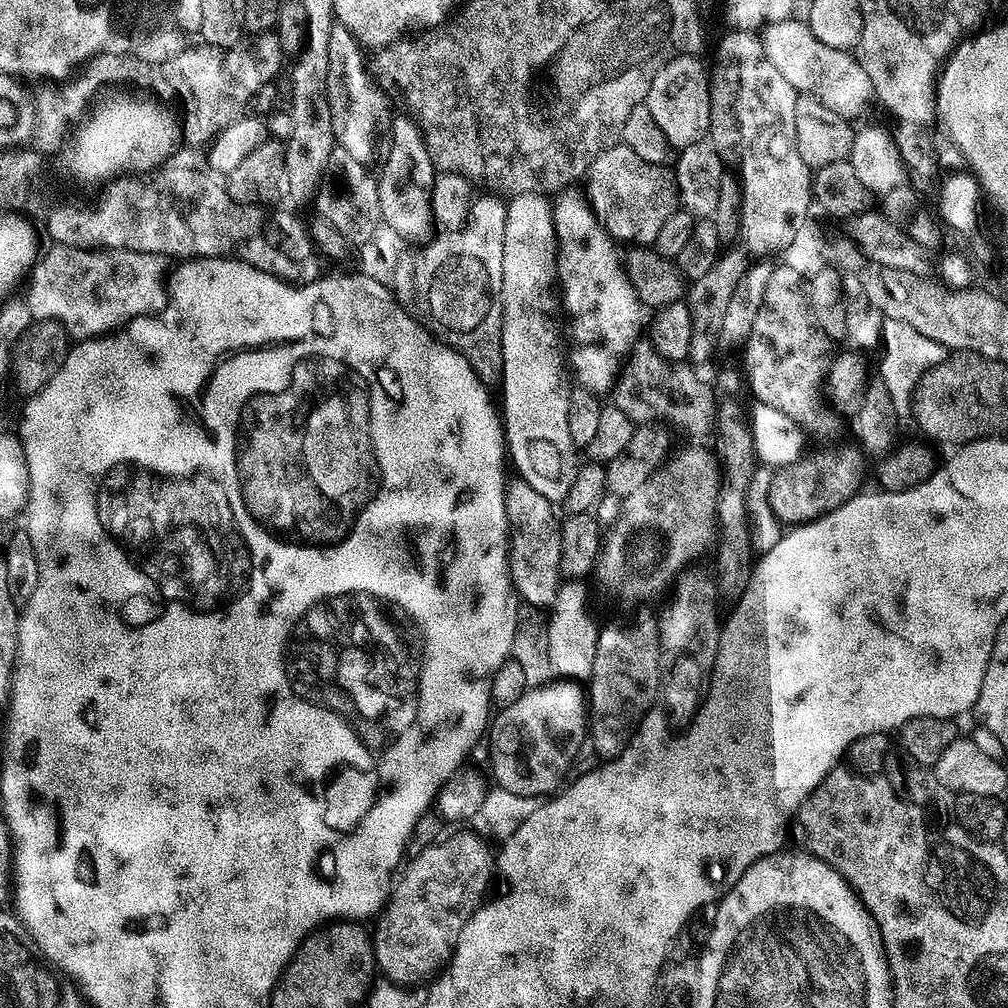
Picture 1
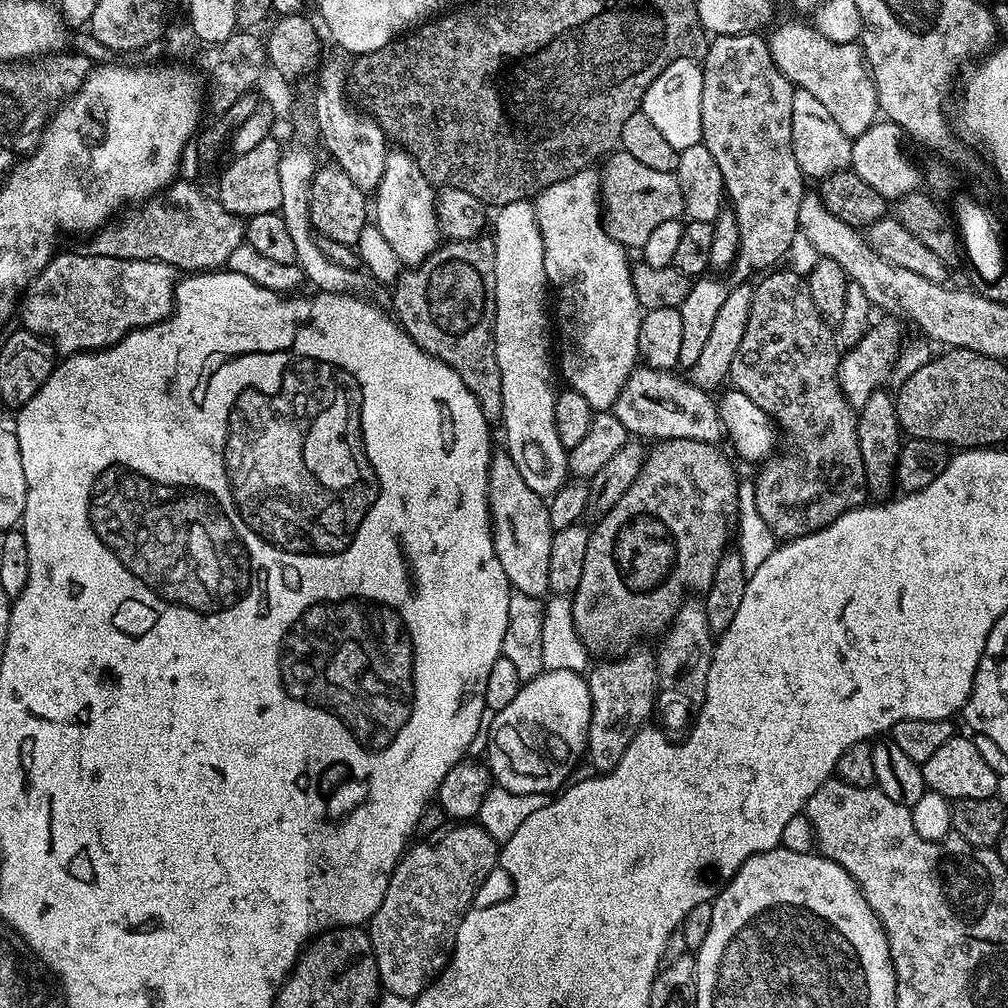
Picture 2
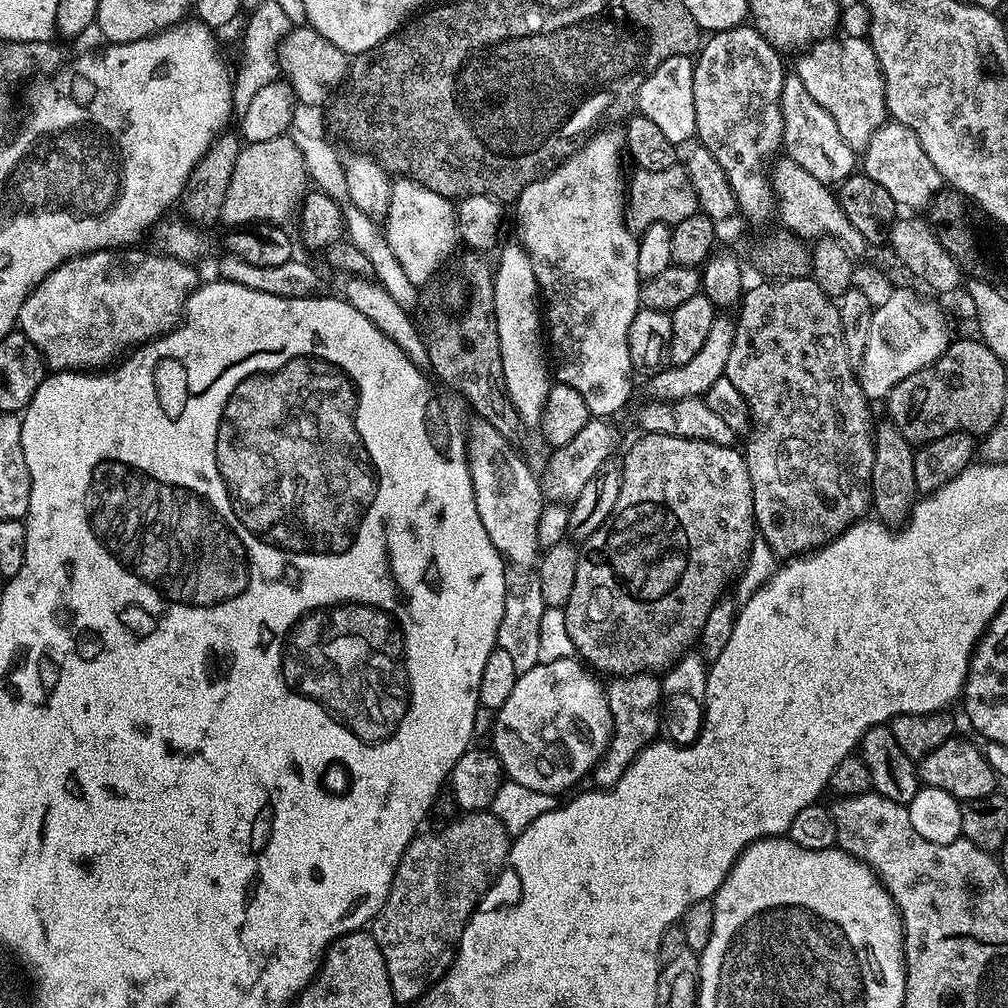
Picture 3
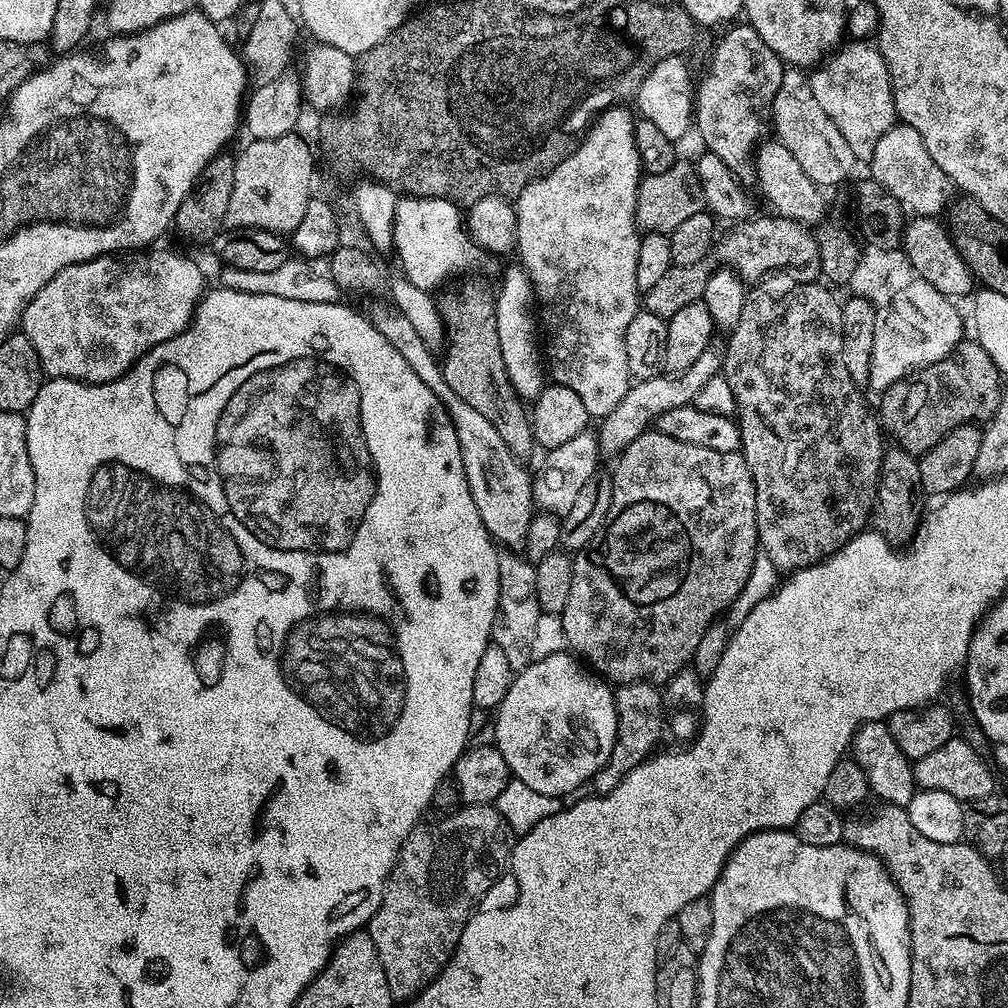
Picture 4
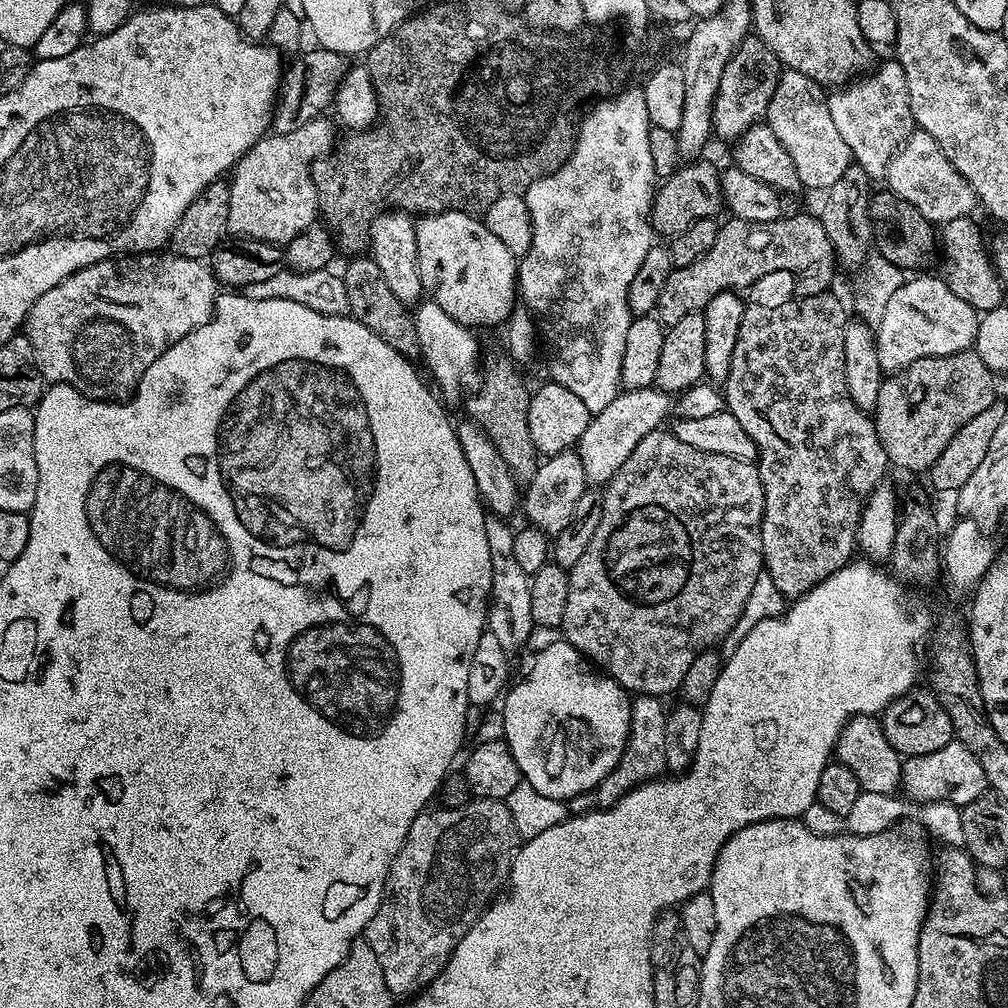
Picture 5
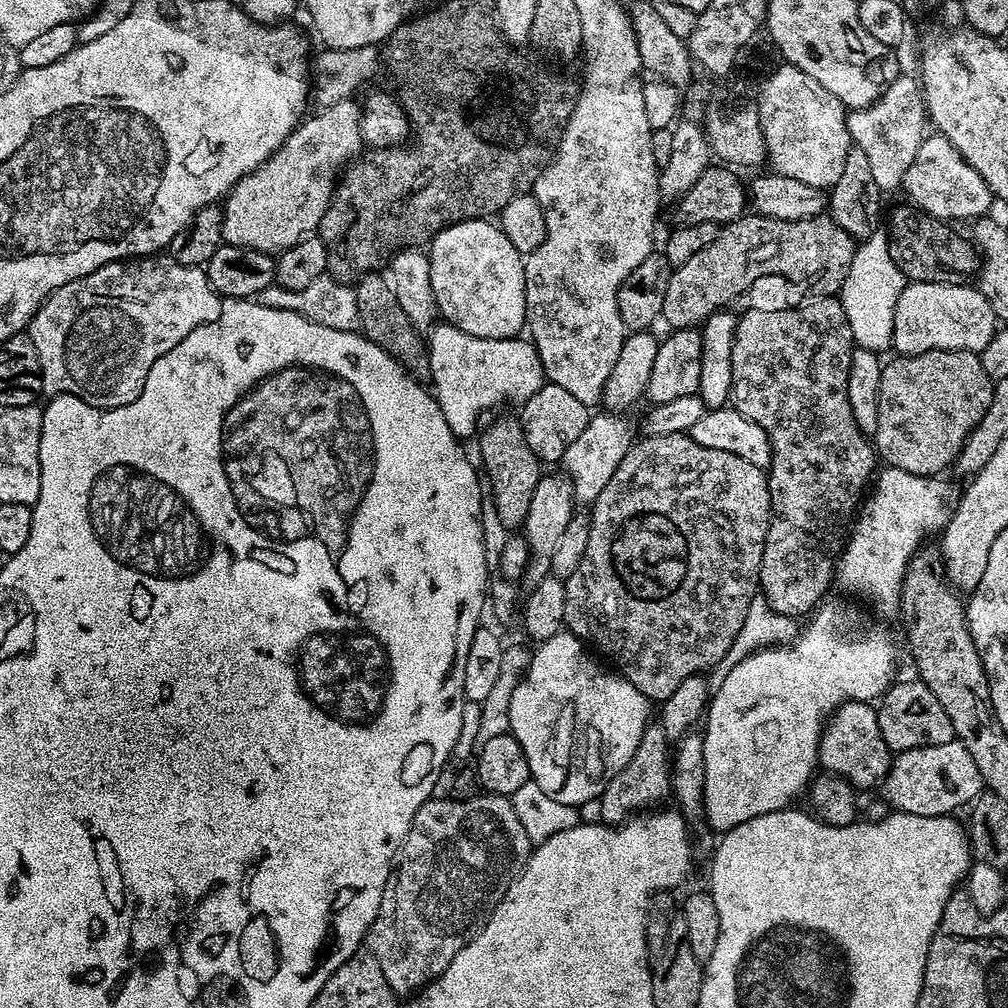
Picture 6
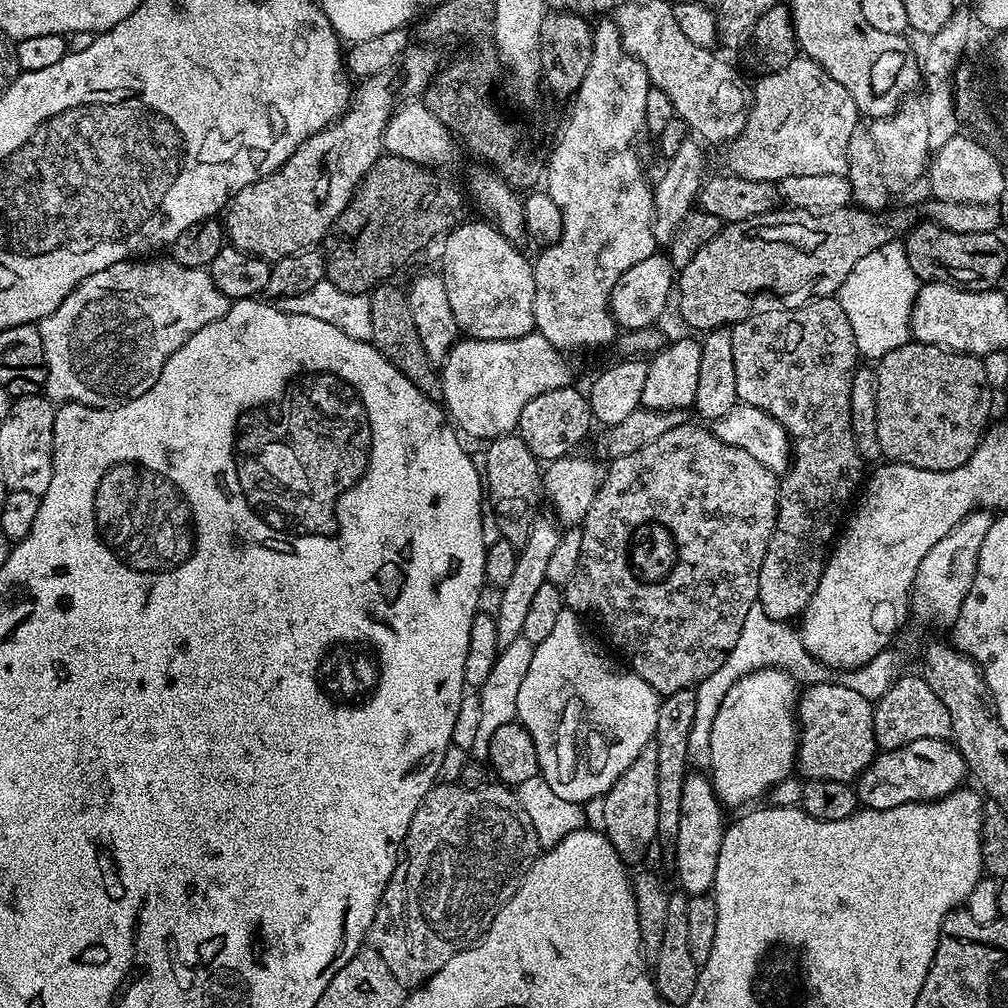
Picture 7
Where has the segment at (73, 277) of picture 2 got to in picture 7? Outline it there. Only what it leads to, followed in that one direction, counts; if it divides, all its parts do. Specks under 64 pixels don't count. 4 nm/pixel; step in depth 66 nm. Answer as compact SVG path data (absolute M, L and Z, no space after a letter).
M152 258L123 260L106 270L98 270L98 274L90 274L90 278L86 278L81 284L78 284L76 289L60 303L58 310L51 312L45 320L39 321L38 327L42 338L44 371L46 373L42 388L49 400L66 404L87 404L90 408L107 408L125 400L138 398L142 394L146 394L146 390L150 390L150 386L154 386L154 382L158 378L162 366L166 366L170 354L174 354L194 334L198 334L198 330L202 330L202 326L210 326L210 322L227 314L230 301L228 297L220 293L218 286L214 286L212 276L207 270L187 268L171 258L165 258L165 260L148 259Z

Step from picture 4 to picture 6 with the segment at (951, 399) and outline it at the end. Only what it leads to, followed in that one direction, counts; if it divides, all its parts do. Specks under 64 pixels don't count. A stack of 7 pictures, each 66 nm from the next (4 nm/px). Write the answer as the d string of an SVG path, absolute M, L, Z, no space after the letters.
M930 350L922 354L914 354L913 356L897 355L896 360L887 361L882 370L882 382L878 390L878 426L874 437L874 447L878 453L879 459L883 461L889 468L897 468L898 470L906 470L915 476L936 476L944 467L951 465L955 461L956 456L960 452L960 448L967 440L967 436L971 434L972 428L978 426L979 420L986 414L987 408L991 404L992 390L994 381L987 376L983 370L982 362L979 355L975 352L963 352L962 350Z

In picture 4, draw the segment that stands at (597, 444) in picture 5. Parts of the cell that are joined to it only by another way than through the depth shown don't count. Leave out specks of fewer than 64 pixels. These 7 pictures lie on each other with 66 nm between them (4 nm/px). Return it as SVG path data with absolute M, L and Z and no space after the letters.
M715 347L708 349L698 357L698 362L690 366L687 370L682 370L675 374L657 374L648 380L636 380L629 387L627 394L599 421L598 439L600 441L600 451L605 457L619 457L634 438L638 438L643 432L649 431L650 425L657 416L666 414L666 410L675 408L687 408L693 403L695 396L700 390L715 376L721 375L722 356L719 351L715 352Z

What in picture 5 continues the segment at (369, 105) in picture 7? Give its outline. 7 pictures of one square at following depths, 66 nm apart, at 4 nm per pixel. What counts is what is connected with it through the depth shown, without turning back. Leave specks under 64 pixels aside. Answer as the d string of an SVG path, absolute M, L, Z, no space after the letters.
M326 119L308 121L289 133L265 135L257 139L248 155L236 163L228 184L228 230L233 237L245 236L251 240L287 246L295 236L317 223L318 193L312 181L312 164L327 156L338 140L337 125Z

